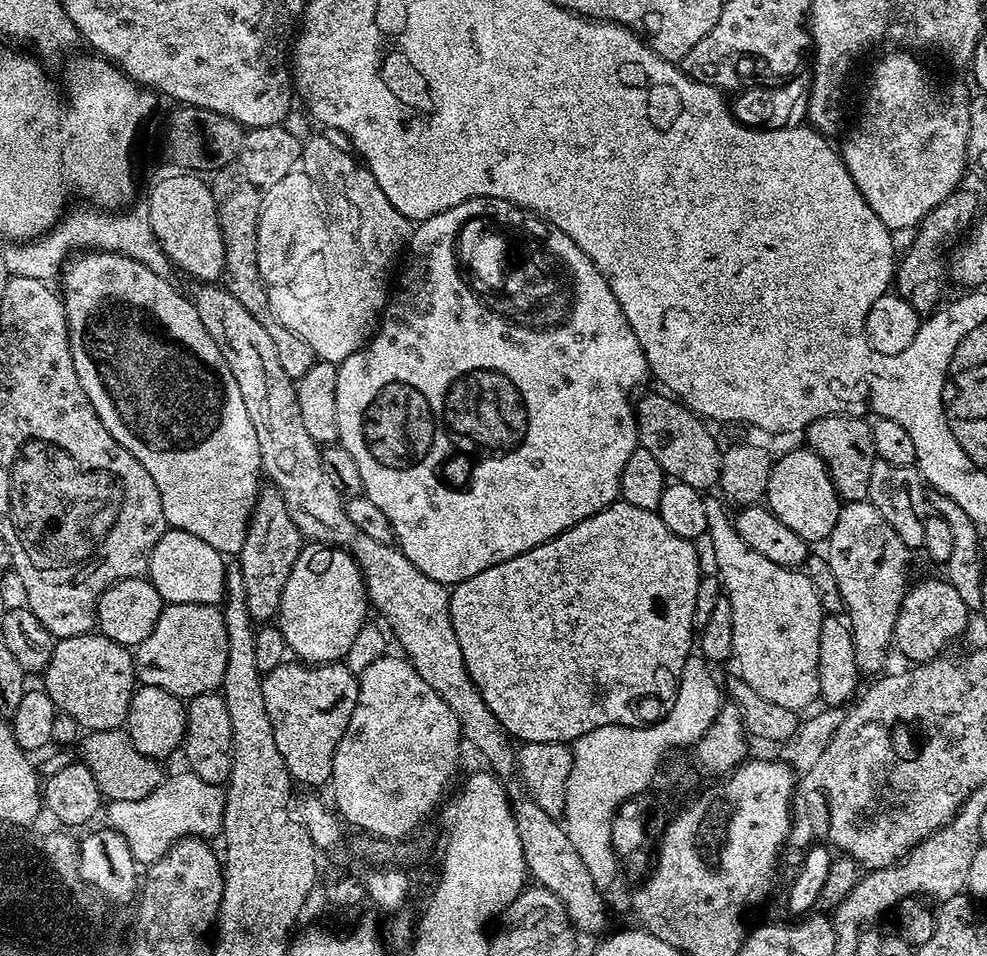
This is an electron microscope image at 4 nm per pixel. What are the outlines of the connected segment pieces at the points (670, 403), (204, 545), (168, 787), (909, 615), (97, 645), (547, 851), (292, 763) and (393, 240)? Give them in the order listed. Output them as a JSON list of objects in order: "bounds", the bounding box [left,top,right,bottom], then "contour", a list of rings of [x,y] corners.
[{"bounds":[635,395,722,490],"contour":[[[663,395],[644,396],[635,401],[636,438],[639,447],[650,452],[651,457],[661,466],[665,477],[701,490],[715,489],[720,483],[722,444],[712,437],[712,432],[708,429],[711,427],[691,408],[671,395]]]},{"bounds":[147,527,226,605],"contour":[[[169,527],[158,538],[158,542],[152,551],[152,557],[148,563],[147,579],[158,590],[160,599],[169,604],[215,604],[219,605],[224,598],[224,570],[226,567],[225,557],[210,542],[202,542],[202,538],[194,538],[186,530],[178,530]]]},{"bounds":[107,770,218,866],"contour":[[[183,770],[177,776],[165,779],[146,798],[138,798],[134,802],[122,802],[113,800],[107,805],[108,820],[107,827],[114,829],[126,842],[132,851],[132,859],[144,866],[151,866],[162,854],[173,844],[184,836],[199,836],[201,838],[212,838],[217,835],[218,825],[214,822],[214,790],[217,785],[210,782],[202,782],[202,778],[195,776],[190,770]]]},{"bounds":[893,579,970,665],"contour":[[[947,579],[924,580],[921,584],[914,583],[904,593],[904,600],[901,602],[901,608],[898,610],[896,625],[893,627],[894,648],[901,652],[906,659],[912,660],[913,665],[926,664],[929,660],[937,659],[940,652],[947,646],[951,640],[956,640],[964,632],[964,627],[968,624],[970,610],[962,598],[958,598],[958,590],[948,584]]]},{"bounds":[42,634,138,732],"contour":[[[99,634],[87,636],[71,636],[65,640],[56,640],[48,669],[42,674],[43,691],[56,704],[57,709],[77,720],[81,729],[88,732],[101,732],[111,728],[120,728],[127,721],[130,702],[135,694],[138,681],[136,678],[136,662],[133,653],[123,644]]]},{"bounds":[510,787,608,934],"contour":[[[513,787],[510,792],[512,813],[514,814],[514,822],[518,826],[518,838],[524,847],[524,861],[528,867],[528,876],[531,877],[539,887],[546,888],[558,894],[558,898],[564,903],[564,908],[568,912],[568,916],[572,920],[573,925],[581,933],[600,934],[604,927],[608,924],[608,908],[604,905],[604,896],[601,885],[594,882],[594,878],[590,878],[590,870],[586,870],[586,862],[582,862],[582,858],[578,858],[578,850],[574,850],[574,845],[570,843],[570,838],[566,834],[563,823],[557,817],[546,814],[544,810],[531,796],[527,795],[523,787]]]},{"bounds":[262,662,360,785],"contour":[[[285,662],[263,677],[262,698],[266,702],[266,714],[270,714],[270,726],[274,726],[274,743],[278,745],[282,762],[286,762],[286,770],[297,785],[327,785],[331,781],[334,754],[346,734],[346,726],[350,726],[359,693],[360,681],[357,673],[351,672],[344,662],[311,666],[300,662]]]},{"bounds":[256,135,413,365],"contour":[[[309,135],[308,139],[303,141],[298,162],[294,162],[294,166],[290,166],[286,178],[274,182],[274,186],[265,193],[261,214],[258,218],[256,240],[258,270],[264,283],[266,308],[271,319],[278,321],[281,326],[290,330],[298,338],[302,338],[302,342],[306,342],[306,346],[310,346],[310,350],[314,350],[317,358],[339,365],[341,360],[350,358],[350,354],[354,354],[359,348],[363,348],[375,333],[378,321],[390,299],[388,271],[391,270],[396,255],[403,250],[404,244],[406,248],[406,245],[411,241],[413,231],[413,221],[406,219],[402,214],[398,214],[398,210],[394,210],[394,206],[390,206],[390,198],[386,198],[386,194],[382,194],[382,186],[378,186],[378,182],[374,182],[374,174],[371,170],[365,168],[352,152],[338,150],[328,141],[327,135]]]}]

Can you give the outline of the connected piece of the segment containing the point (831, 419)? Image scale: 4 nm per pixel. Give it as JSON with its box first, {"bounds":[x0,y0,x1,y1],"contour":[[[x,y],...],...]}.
{"bounds":[806,416,874,501],"contour":[[[823,416],[806,429],[807,447],[811,448],[828,468],[828,477],[836,487],[841,501],[867,501],[870,466],[874,459],[872,430],[869,421],[855,416]]]}

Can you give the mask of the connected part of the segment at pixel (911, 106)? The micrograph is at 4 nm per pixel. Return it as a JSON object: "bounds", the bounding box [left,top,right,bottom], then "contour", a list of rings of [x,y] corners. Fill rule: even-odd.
{"bounds":[842,50,970,230],"contour":[[[892,50],[889,56],[884,56],[876,64],[876,69],[872,72],[872,77],[868,80],[868,93],[864,96],[864,105],[860,108],[860,125],[852,132],[852,140],[848,140],[842,147],[844,164],[850,170],[850,178],[854,178],[854,186],[866,198],[870,210],[882,218],[882,222],[890,230],[896,228],[915,229],[920,221],[928,217],[937,206],[941,204],[946,197],[952,195],[961,187],[960,179],[966,176],[966,165],[968,163],[968,135],[970,134],[970,110],[968,109],[970,100],[966,95],[964,97],[964,88],[960,84],[952,84],[949,88],[940,89],[932,81],[932,76],[915,60],[913,53],[908,50]]]}

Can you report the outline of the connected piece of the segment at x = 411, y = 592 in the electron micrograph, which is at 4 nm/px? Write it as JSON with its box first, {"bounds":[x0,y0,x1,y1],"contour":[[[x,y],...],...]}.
{"bounds":[194,282,517,778],"contour":[[[204,282],[194,295],[194,303],[198,310],[198,318],[202,326],[214,338],[218,350],[224,353],[226,366],[230,366],[230,374],[234,374],[234,382],[238,382],[238,390],[242,394],[242,402],[246,402],[246,411],[250,413],[250,422],[254,422],[254,434],[258,434],[258,450],[260,451],[260,466],[265,477],[270,479],[271,487],[276,488],[282,494],[286,502],[286,510],[298,526],[301,537],[318,544],[330,544],[333,548],[344,548],[356,560],[360,572],[364,575],[364,587],[368,589],[368,599],[371,607],[376,608],[384,615],[383,623],[390,629],[391,635],[396,635],[400,643],[399,651],[403,653],[409,664],[412,664],[418,674],[427,682],[433,690],[454,710],[454,718],[460,723],[460,734],[465,741],[469,740],[478,751],[484,755],[484,760],[489,769],[501,778],[515,777],[517,749],[510,739],[504,727],[494,718],[490,706],[486,706],[486,698],[474,686],[474,678],[470,678],[470,670],[466,670],[466,658],[462,658],[462,646],[458,646],[458,634],[454,634],[454,622],[450,618],[450,592],[447,587],[434,578],[426,578],[410,558],[401,552],[399,547],[385,542],[383,539],[366,534],[350,522],[350,514],[344,509],[345,497],[326,478],[326,470],[322,470],[322,458],[320,457],[321,445],[310,438],[306,426],[302,422],[302,414],[298,410],[298,398],[296,397],[296,385],[282,370],[282,362],[278,358],[278,350],[274,346],[274,338],[266,330],[264,320],[254,318],[244,306],[242,306],[234,294],[227,292],[222,286],[212,282]]]}

